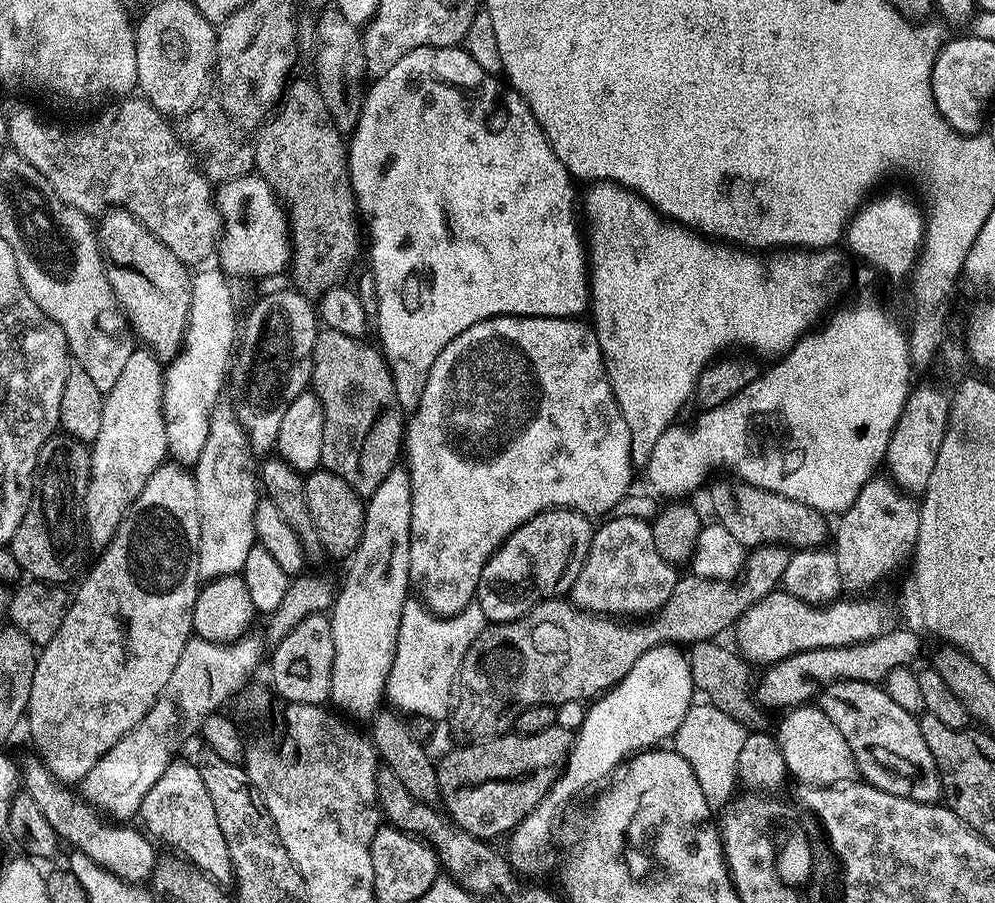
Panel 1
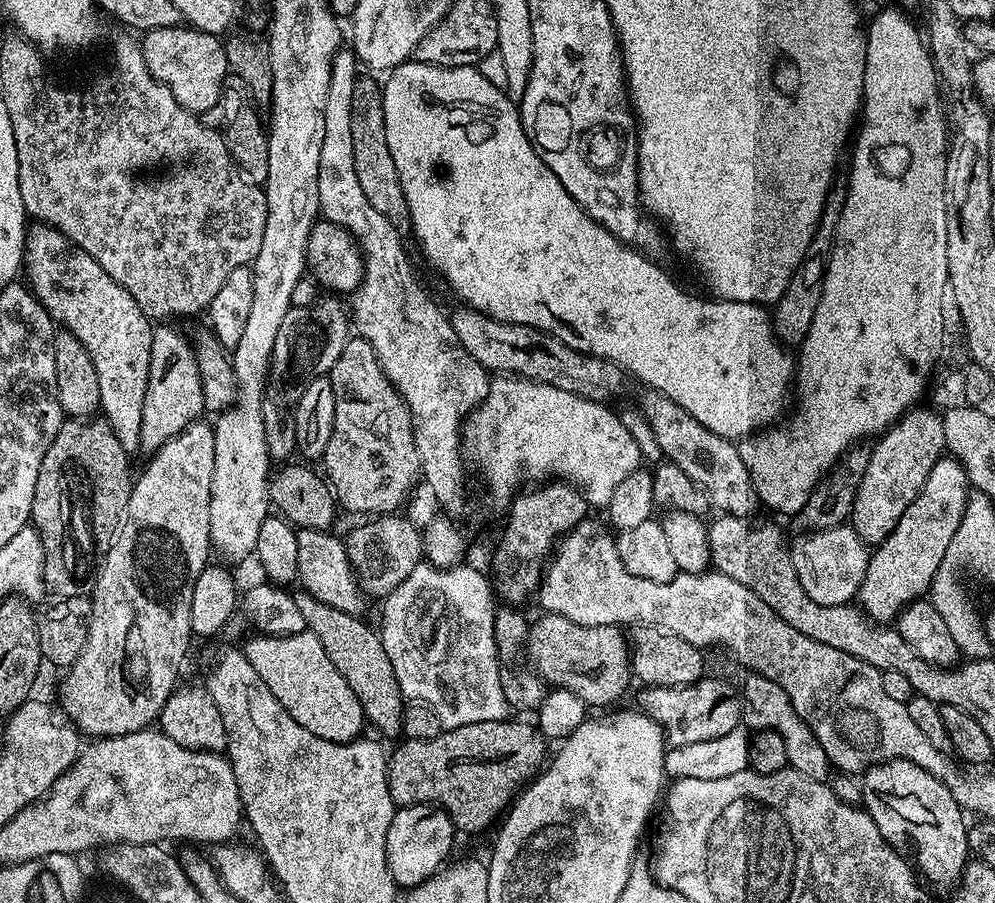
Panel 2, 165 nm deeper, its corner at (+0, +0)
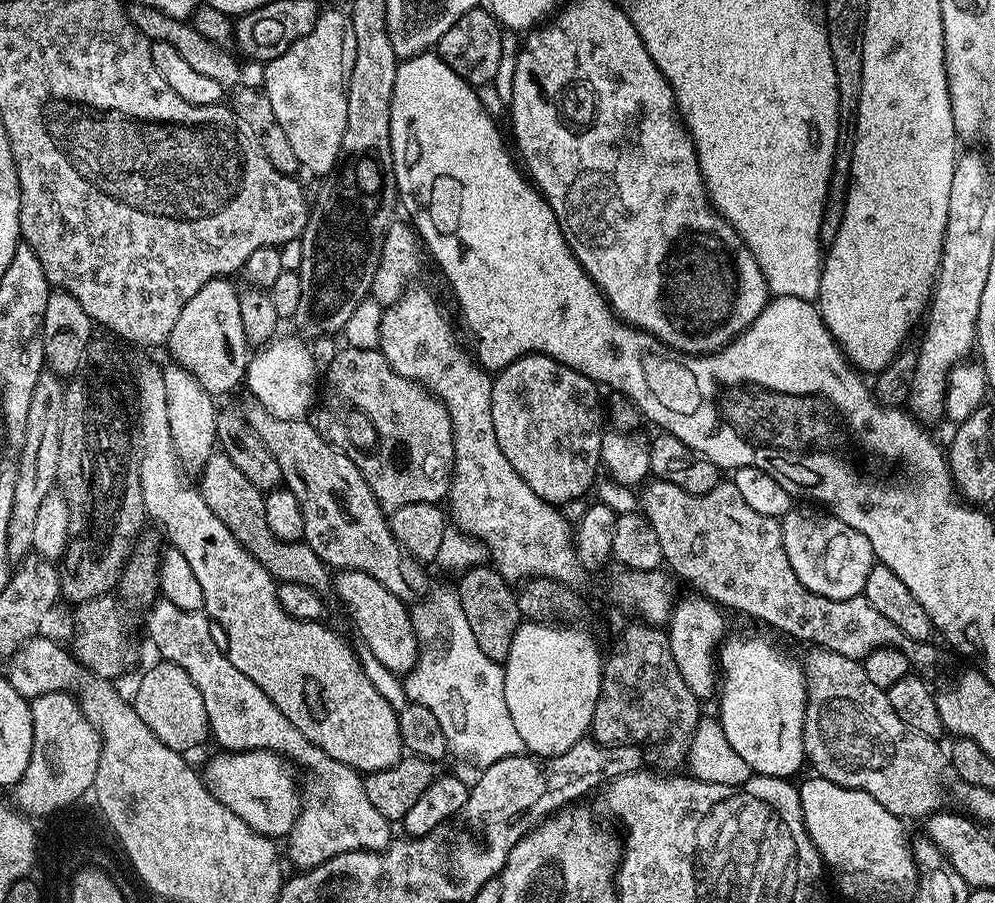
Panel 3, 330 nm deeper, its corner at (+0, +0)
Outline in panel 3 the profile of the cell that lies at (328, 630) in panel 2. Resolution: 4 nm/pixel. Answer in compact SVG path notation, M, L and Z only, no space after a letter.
M213 454L205 462L202 471L199 473L198 487L206 506L214 510L222 522L226 522L226 530L238 538L240 545L248 551L262 566L268 571L273 581L285 584L286 582L298 582L298 586L310 586L314 591L321 594L327 593L334 584L334 576L328 565L310 550L310 546L299 540L286 542L270 530L266 524L266 502L264 501L265 493L261 492L230 458L223 454Z

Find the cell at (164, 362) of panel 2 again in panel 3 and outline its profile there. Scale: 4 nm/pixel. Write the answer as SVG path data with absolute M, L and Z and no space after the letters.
M228 278L211 280L182 306L182 314L178 314L178 322L174 322L174 330L170 330L167 351L172 351L171 359L179 362L198 382L202 382L202 390L209 392L213 398L221 398L227 392L235 390L239 384L245 383L247 366L250 357L250 345L246 338L246 330L242 330L242 310L238 310L238 298L240 297L237 285L232 285L233 281Z

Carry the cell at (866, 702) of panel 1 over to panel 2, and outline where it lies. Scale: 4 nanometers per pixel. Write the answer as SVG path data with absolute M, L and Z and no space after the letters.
M885 760L882 764L873 764L867 772L863 773L862 780L864 780L862 807L870 814L870 818L874 818L882 838L886 838L886 842L897 852L911 857L919 875L925 881L928 879L932 884L955 885L970 858L969 825L964 824L965 813L954 802L954 796L950 794L947 786L938 778L934 778L934 774L922 770L922 766L909 760Z

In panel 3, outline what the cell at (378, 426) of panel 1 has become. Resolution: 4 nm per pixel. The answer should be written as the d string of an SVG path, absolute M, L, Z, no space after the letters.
M344 346L339 349L323 377L322 395L315 414L314 423L322 438L346 454L354 466L358 466L381 508L393 510L410 503L439 505L447 497L456 457L450 414L438 397L421 384L415 384L410 378L398 374L398 370L394 370L394 366L390 366L388 359L376 348Z

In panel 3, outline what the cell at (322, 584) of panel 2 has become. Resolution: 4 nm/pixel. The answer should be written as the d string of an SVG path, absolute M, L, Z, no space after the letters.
M340 570L334 576L334 593L344 603L350 619L360 631L359 643L370 646L374 658L393 674L407 674L416 665L418 642L412 625L409 605L398 599L378 578L362 574L362 570Z

